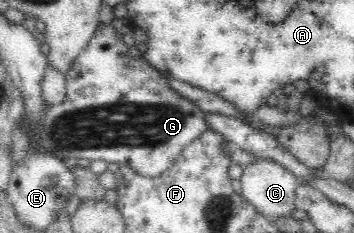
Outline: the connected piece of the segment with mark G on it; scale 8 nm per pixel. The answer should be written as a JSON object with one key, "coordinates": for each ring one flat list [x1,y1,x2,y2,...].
{"coordinates":[[100,22,87,46,77,55,70,71,66,74,66,97,58,105,48,105,43,118,34,130,37,149,51,153,61,160,74,162,85,158,105,160,109,163,127,165,138,176,157,178,167,172,183,149,199,134,208,130,203,121,203,111,173,91,167,78,143,58,133,58,122,44,122,32,114,22]]}

